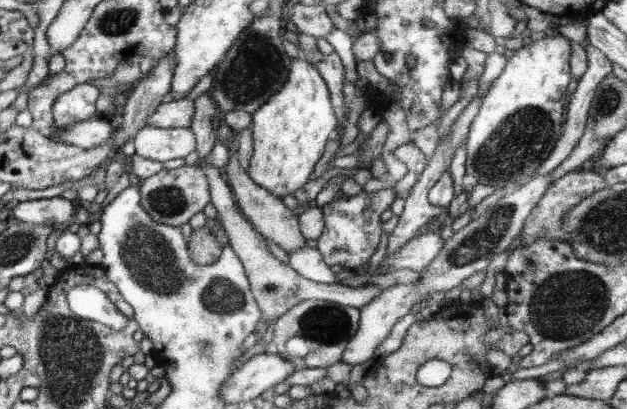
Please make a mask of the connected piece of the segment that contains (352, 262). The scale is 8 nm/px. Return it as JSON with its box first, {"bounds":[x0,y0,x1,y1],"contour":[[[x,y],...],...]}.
{"bounds":[310,188,397,271],"contour":[[[393,188],[367,189],[357,195],[334,198],[323,206],[323,221],[325,228],[318,239],[310,242],[322,253],[327,265],[342,265],[351,271],[364,271],[369,263],[371,255],[377,251],[377,245],[381,241],[381,217],[379,213],[392,207],[397,199],[397,193]]]}

